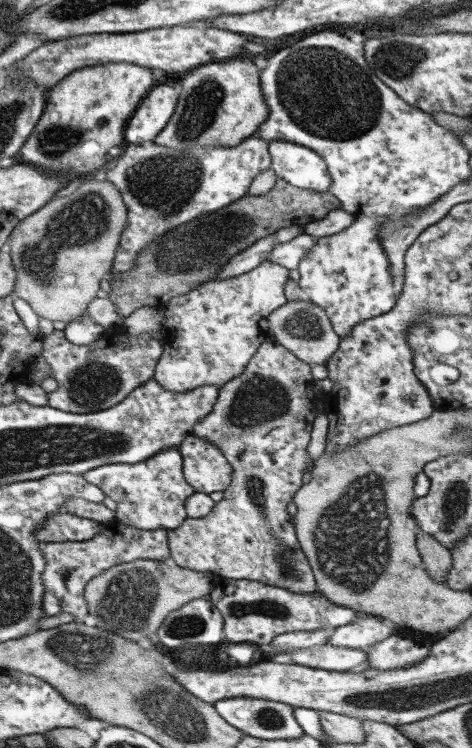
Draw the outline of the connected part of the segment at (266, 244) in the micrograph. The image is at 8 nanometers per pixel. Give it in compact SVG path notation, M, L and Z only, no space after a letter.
M276 234L261 238L253 246L240 252L240 254L230 258L220 273L208 282L218 282L218 280L226 280L226 278L234 278L240 274L246 274L249 270L257 268L262 262L268 259L268 255L274 249L274 245L278 243Z

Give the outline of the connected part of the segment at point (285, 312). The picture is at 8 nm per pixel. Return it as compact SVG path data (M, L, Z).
M286 301L280 308L276 308L267 317L268 330L271 339L281 344L285 349L293 352L301 361L308 364L325 364L337 351L340 337L334 332L334 328L318 305L312 301Z

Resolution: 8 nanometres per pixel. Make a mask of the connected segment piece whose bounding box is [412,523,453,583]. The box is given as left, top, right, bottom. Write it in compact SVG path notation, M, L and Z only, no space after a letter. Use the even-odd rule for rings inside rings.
M413 523L412 526L417 536L417 549L425 569L434 580L444 583L445 576L453 563L450 550L444 548L433 536L420 530L420 527L414 526Z

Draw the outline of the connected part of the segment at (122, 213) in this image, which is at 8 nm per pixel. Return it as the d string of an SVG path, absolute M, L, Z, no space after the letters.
M91 180L78 185L68 196L48 201L34 214L24 217L6 239L10 246L10 258L16 272L14 295L26 300L36 315L50 321L70 323L70 310L86 308L101 290L100 283L113 269L121 239L121 233L127 225L128 209L121 192L109 181Z

